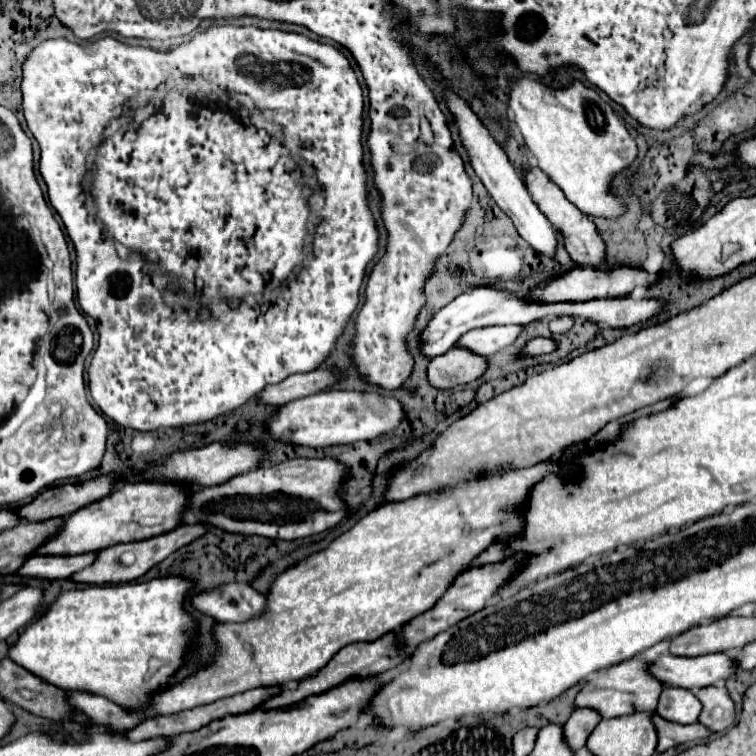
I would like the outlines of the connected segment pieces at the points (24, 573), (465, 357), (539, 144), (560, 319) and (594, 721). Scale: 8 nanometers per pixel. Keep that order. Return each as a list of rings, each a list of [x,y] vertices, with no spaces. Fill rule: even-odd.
[[[95,552],[79,556],[31,556],[17,570],[21,578],[41,578],[41,580],[61,580],[69,578],[77,570],[89,566],[95,560]]]
[[[451,348],[449,352],[431,358],[427,366],[427,380],[437,390],[465,386],[477,380],[487,368],[487,360],[465,348]]]
[[[513,80],[509,92],[509,110],[513,110],[513,120],[519,126],[525,144],[533,150],[539,160],[539,168],[549,174],[549,178],[565,192],[567,200],[573,202],[581,212],[587,216],[603,216],[603,218],[617,218],[623,214],[623,204],[619,198],[609,194],[609,184],[617,172],[627,168],[637,156],[637,144],[625,124],[615,114],[609,100],[601,96],[601,90],[573,80],[565,88],[553,88],[541,80]]]
[[[555,316],[555,318],[551,318],[549,328],[553,334],[563,334],[573,326],[573,322],[575,322],[573,316]]]
[[[575,710],[569,720],[563,724],[563,736],[565,744],[571,746],[571,750],[579,750],[585,746],[585,740],[593,732],[593,728],[601,722],[601,716],[595,710]]]

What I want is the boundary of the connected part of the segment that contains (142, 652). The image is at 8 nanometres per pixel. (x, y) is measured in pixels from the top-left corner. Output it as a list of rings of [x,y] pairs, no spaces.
[[[155,578],[151,582],[141,582],[141,584],[135,584],[135,582],[129,582],[129,584],[115,584],[115,586],[87,586],[87,588],[81,588],[81,590],[63,590],[55,602],[51,602],[45,610],[45,614],[41,618],[37,618],[35,622],[31,622],[25,632],[17,638],[17,642],[9,648],[7,652],[7,658],[11,658],[15,664],[23,666],[25,670],[31,670],[31,674],[39,676],[41,680],[45,680],[47,684],[53,684],[57,688],[63,688],[63,690],[87,690],[87,692],[95,692],[95,694],[101,694],[101,696],[107,696],[111,698],[113,702],[121,704],[123,708],[135,708],[139,704],[143,704],[147,698],[153,696],[153,692],[165,684],[173,672],[179,670],[179,666],[183,664],[183,654],[193,638],[193,618],[183,610],[183,604],[185,604],[185,596],[187,592],[193,588],[193,582],[191,580],[185,580],[185,578]]]

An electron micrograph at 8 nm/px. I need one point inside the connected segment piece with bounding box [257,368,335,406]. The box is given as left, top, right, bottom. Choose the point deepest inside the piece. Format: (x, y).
(299, 385)

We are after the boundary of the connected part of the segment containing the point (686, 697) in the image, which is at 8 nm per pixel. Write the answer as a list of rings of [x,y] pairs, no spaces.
[[[667,686],[663,690],[663,696],[659,696],[659,704],[655,710],[665,720],[677,724],[693,724],[701,714],[701,702],[695,700],[695,694],[687,688]]]

